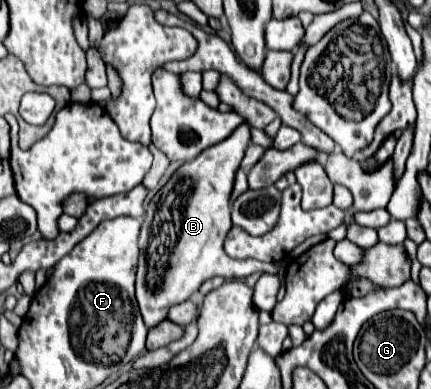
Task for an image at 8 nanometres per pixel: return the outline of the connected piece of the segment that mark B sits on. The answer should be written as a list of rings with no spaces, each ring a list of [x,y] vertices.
[[[243,122],[239,128],[235,128],[235,132],[227,140],[203,150],[195,160],[181,164],[181,168],[171,176],[171,180],[149,202],[147,214],[141,226],[141,236],[139,236],[139,268],[137,268],[137,302],[147,328],[155,328],[155,324],[163,322],[171,306],[189,300],[189,296],[197,292],[199,286],[213,276],[221,276],[225,280],[233,280],[233,278],[243,280],[253,272],[277,274],[279,264],[275,262],[265,264],[253,258],[237,260],[223,252],[223,240],[233,226],[229,196],[233,192],[235,172],[239,170],[239,164],[249,144],[251,144],[251,126]]]

